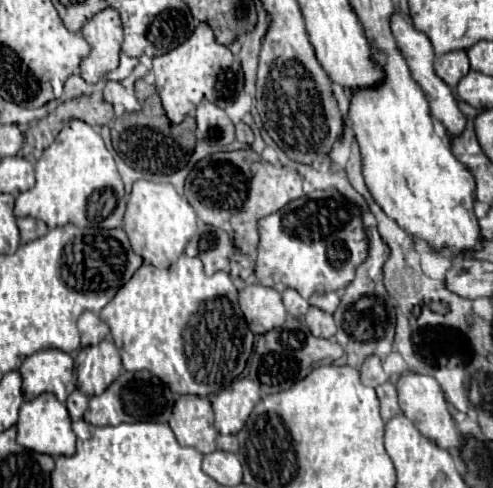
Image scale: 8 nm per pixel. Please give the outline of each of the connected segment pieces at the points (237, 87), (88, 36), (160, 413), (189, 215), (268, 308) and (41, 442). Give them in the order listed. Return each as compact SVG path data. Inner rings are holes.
M199 24L195 32L169 54L153 58L153 74L165 114L175 124L191 114L201 100L209 100L219 108L229 106L243 88L243 70L239 60L235 60L227 46L215 42L213 30L207 24Z
M105 8L97 12L83 26L81 34L91 44L91 54L81 60L81 78L89 84L95 84L101 76L119 66L123 28L117 10Z
M123 372L103 394L93 396L85 412L85 422L93 426L117 426L121 422L167 422L171 418L173 394L171 390L149 372Z
M137 180L127 200L123 218L123 230L131 242L131 248L145 264L155 268L169 268L185 250L185 244L197 230L197 214L185 196L177 194L171 184L155 184L149 180Z
M261 284L245 286L239 292L239 306L253 334L265 334L281 326L287 316L287 310L281 302L281 294Z
M39 394L35 400L23 402L17 420L17 442L33 452L49 456L73 456L75 454L75 434L71 430L71 418L65 404L61 404L55 394Z

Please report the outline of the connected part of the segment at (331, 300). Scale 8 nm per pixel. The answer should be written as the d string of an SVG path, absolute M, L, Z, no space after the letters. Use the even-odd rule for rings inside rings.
M337 292L313 294L313 296L309 298L309 304L311 304L311 306L317 306L317 308L321 308L321 310L325 310L325 312L335 312L337 306L339 306L339 296L337 296Z

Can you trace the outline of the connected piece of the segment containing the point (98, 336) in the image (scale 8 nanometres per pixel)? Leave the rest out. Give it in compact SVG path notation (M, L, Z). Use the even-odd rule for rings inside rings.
M85 312L79 318L79 332L81 332L81 344L91 346L105 338L109 338L109 326L99 318L95 312Z

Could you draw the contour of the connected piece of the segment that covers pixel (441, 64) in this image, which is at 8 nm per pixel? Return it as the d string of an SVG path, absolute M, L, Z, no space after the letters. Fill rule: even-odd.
M455 50L449 54L441 54L435 58L435 72L437 76L451 88L469 72L469 58L465 50Z

